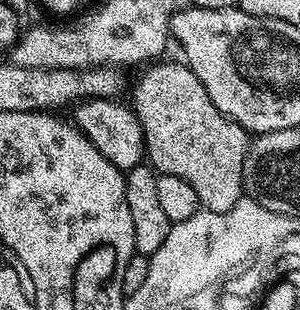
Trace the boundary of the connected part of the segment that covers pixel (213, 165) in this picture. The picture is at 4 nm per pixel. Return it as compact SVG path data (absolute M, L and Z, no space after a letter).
M163 63L144 67L131 94L135 117L143 127L146 159L160 174L185 178L206 211L229 210L245 196L243 167L249 163L247 151L252 151L252 137L246 128L213 106L213 98L186 63Z

